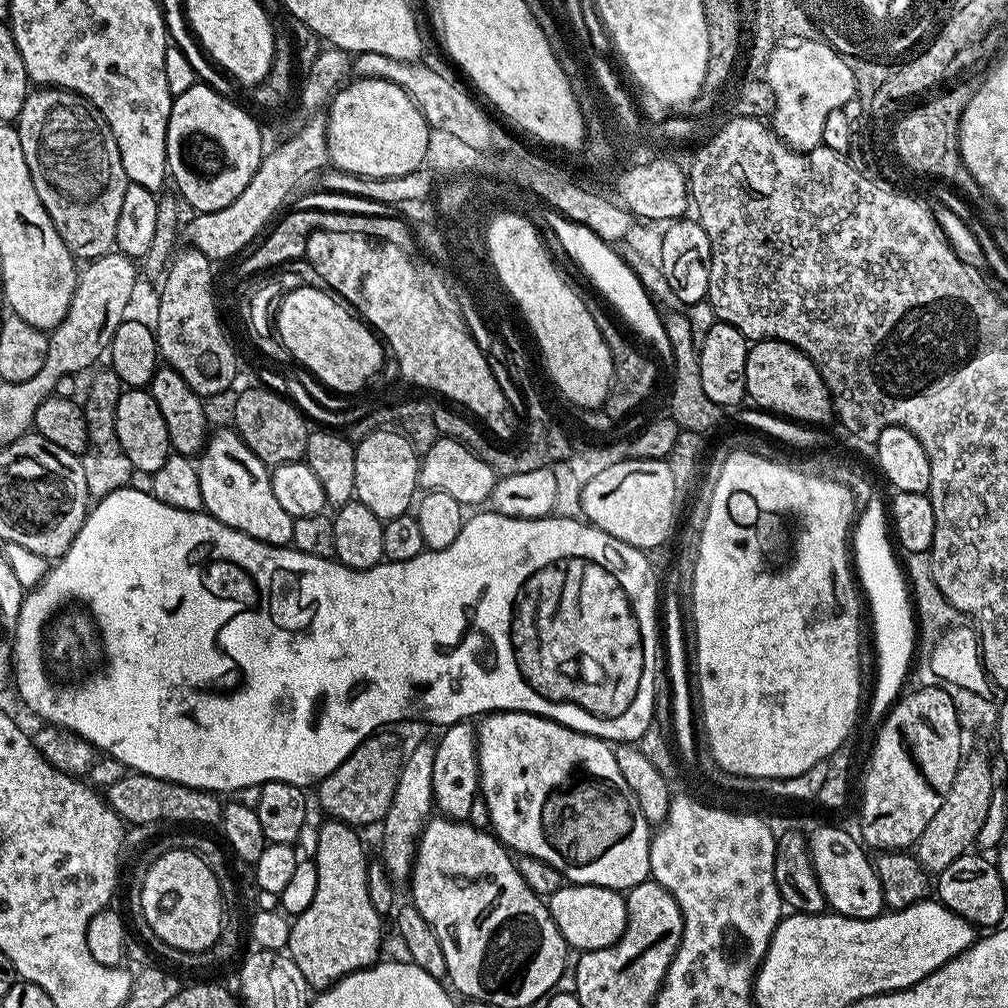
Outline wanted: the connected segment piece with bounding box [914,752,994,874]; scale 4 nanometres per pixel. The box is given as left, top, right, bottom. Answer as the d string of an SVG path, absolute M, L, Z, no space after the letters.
M972 752L969 756L967 753L956 771L950 794L946 794L942 806L938 806L938 814L926 822L926 830L922 830L916 839L914 855L925 872L939 874L946 870L946 866L950 866L950 862L954 862L954 858L965 855L975 845L990 807L993 787L992 768L988 765L987 758L980 752Z

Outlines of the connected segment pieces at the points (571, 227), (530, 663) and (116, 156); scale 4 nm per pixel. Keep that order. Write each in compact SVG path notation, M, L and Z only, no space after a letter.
M545 207L543 211L544 220L548 223L549 230L556 235L561 250L584 271L585 278L597 288L593 289L611 305L615 315L625 325L628 323L653 348L651 351L661 365L671 365L672 347L670 338L666 338L666 326L661 309L656 300L643 288L642 282L635 276L634 270L615 253L611 243L605 237L588 229L585 225L576 224L574 221L568 220L567 217L561 216L557 209Z
M136 486L118 488L106 494L101 500L91 505L89 514L82 522L78 534L70 546L61 554L60 559L49 567L48 573L25 595L20 603L20 612L16 615L14 631L14 684L20 691L22 699L28 703L32 712L41 716L41 721L55 724L58 728L68 728L82 738L86 738L101 753L114 757L122 762L125 769L142 775L153 775L154 778L173 780L174 783L186 787L200 788L207 792L223 794L232 792L235 788L248 788L268 784L271 780L281 780L287 784L312 786L329 776L356 749L366 737L371 736L385 726L396 726L403 720L425 720L428 724L439 726L452 725L460 721L471 721L481 714L494 712L529 712L535 716L544 716L548 720L558 722L575 732L584 732L588 736L596 736L605 742L636 742L646 733L646 728L654 721L652 711L656 708L656 648L658 652L658 592L656 596L657 573L652 570L645 553L641 549L630 546L583 519L571 520L555 514L540 517L539 520L519 520L517 516L503 516L495 510L480 512L477 516L469 515L460 527L458 538L445 548L434 548L418 554L418 558L410 558L406 562L389 560L374 565L372 568L348 568L336 558L314 558L310 554L302 554L297 548L258 542L258 538L250 538L250 534L242 534L222 522L209 516L207 512L187 512L174 510L174 506L166 506L166 502L158 502L151 491L139 492Z
M40 86L29 91L14 126L22 142L22 154L30 170L34 190L38 190L42 206L46 206L46 214L50 214L70 254L75 256L77 261L89 262L111 253L116 248L118 214L122 214L122 198L126 198L130 181L122 166L118 142L110 126L104 121L104 115L85 96L80 96L68 88Z

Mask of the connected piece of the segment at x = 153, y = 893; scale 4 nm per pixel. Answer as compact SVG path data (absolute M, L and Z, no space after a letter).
M172 846L169 852L162 853L145 870L140 884L141 906L146 922L150 924L154 934L158 934L158 938L162 938L162 942L174 946L177 952L207 952L216 943L216 939L220 936L221 927L225 923L226 909L222 903L222 893L215 874L197 852Z

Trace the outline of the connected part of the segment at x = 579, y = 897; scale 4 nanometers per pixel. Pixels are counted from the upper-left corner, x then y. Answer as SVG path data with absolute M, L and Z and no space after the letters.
M568 882L565 883L563 888L559 888L553 896L547 897L546 903L548 913L554 918L564 943L568 945L569 949L589 952L590 950L598 950L618 942L618 938L629 931L628 904L620 896L623 895L615 888L603 888L593 884L573 884Z

